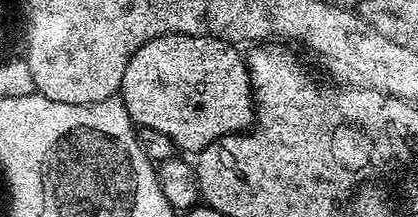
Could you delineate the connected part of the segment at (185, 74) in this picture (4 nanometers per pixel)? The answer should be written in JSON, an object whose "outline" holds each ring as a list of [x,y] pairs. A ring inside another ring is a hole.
{"outline":[[[169,33],[163,37],[152,39],[148,43],[144,43],[144,47],[140,47],[140,51],[136,51],[136,55],[132,55],[132,59],[128,63],[128,67],[122,76],[122,87],[120,90],[120,100],[122,106],[128,111],[131,121],[135,126],[143,129],[151,129],[158,131],[160,135],[166,135],[175,150],[186,153],[201,154],[209,145],[217,146],[223,139],[229,139],[235,135],[241,134],[243,131],[249,130],[256,121],[256,110],[254,108],[254,88],[250,82],[250,68],[246,65],[246,57],[238,54],[239,50],[231,45],[229,41],[221,41],[215,37],[197,37],[196,35],[184,35],[183,33]]]}

